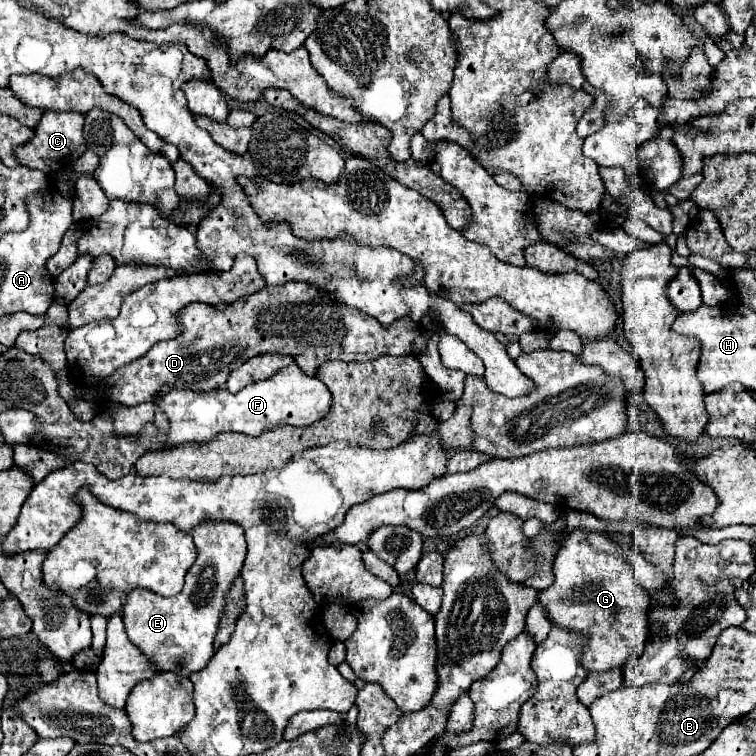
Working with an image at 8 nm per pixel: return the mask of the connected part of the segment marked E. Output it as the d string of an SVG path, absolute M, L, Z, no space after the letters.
M202 523L192 531L198 557L186 575L184 589L174 597L160 597L138 589L124 605L124 627L130 641L156 665L158 671L176 671L178 675L192 675L204 669L214 653L212 639L218 633L220 617L224 613L226 593L232 581L240 575L246 559L246 541L240 525Z

